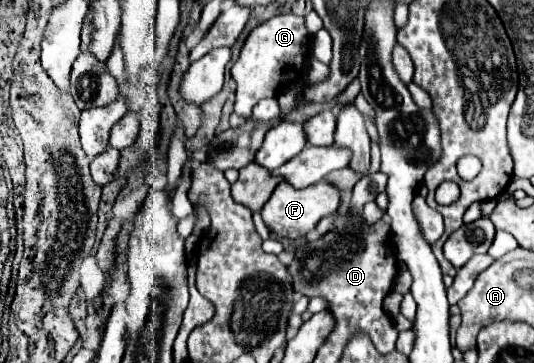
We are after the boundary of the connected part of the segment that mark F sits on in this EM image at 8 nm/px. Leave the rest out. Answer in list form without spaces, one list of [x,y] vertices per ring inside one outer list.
[[[321,181],[315,185],[309,185],[305,189],[293,189],[289,183],[279,183],[271,195],[271,199],[263,205],[261,209],[261,217],[265,221],[265,225],[269,227],[271,233],[279,235],[279,237],[289,237],[289,239],[297,239],[307,235],[317,223],[319,219],[333,215],[339,207],[339,189]]]

